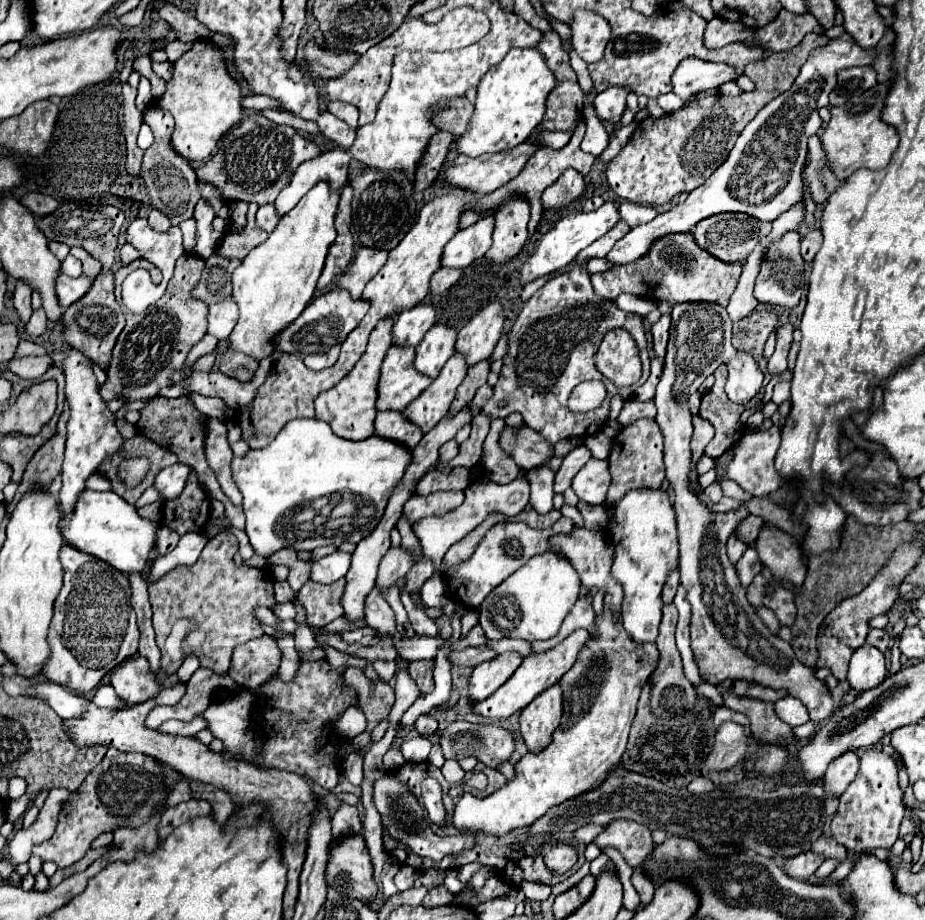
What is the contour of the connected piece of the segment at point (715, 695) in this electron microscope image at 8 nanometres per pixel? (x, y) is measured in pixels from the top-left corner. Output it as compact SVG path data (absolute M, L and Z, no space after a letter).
M704 681L701 685L695 686L698 695L705 696L712 700L715 704L723 706L723 699L720 693L717 691L715 685Z

